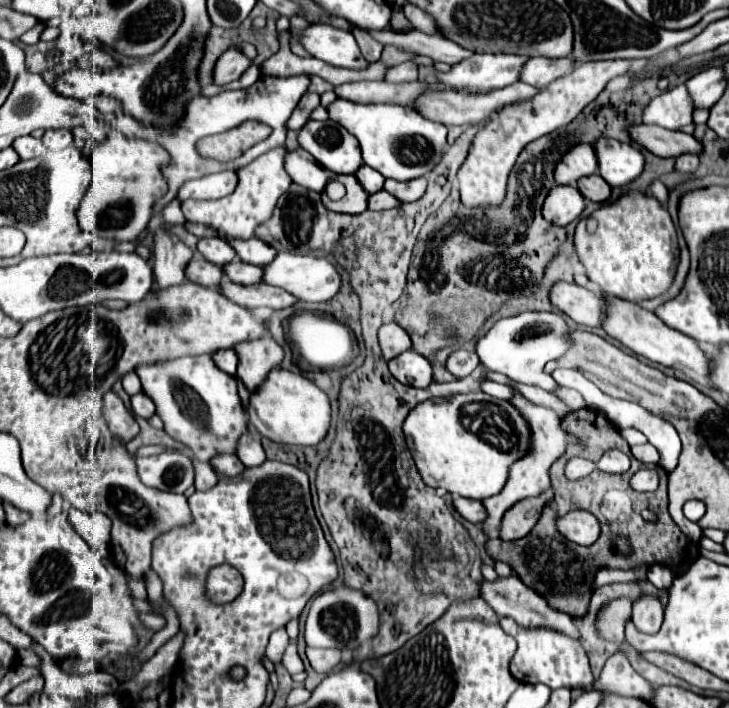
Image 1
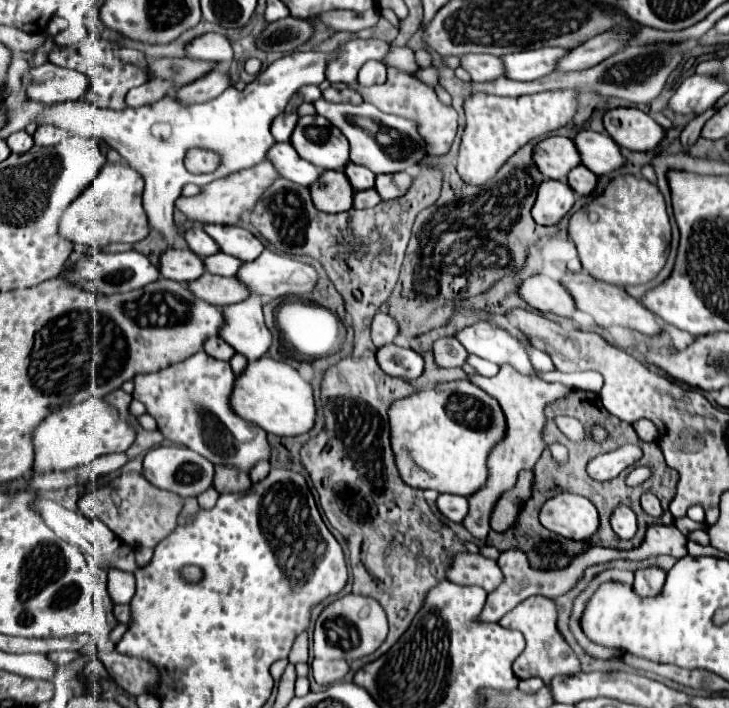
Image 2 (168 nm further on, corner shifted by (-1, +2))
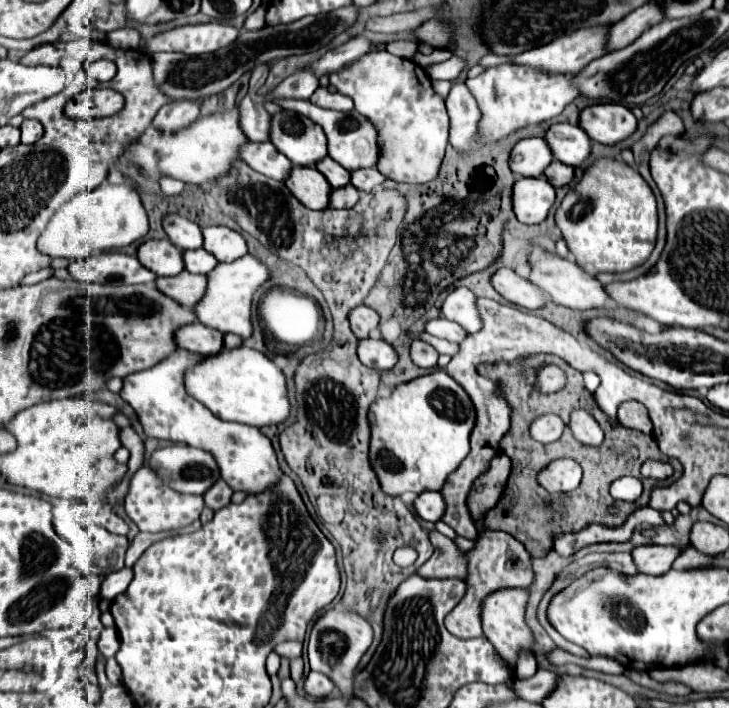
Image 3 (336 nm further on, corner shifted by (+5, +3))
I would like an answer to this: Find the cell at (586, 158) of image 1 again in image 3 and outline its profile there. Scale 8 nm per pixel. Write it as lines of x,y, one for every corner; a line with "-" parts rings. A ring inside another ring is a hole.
521,139
509,159
509,167
519,177
543,177
545,167
553,161
545,139

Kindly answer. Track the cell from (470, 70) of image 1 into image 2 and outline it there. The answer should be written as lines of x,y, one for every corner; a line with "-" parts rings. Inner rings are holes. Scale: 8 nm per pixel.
539,48
501,56
501,62
505,66
505,78
529,82
539,76
547,76
551,72
551,64
555,64
555,60
559,60
563,52
565,50
561,48

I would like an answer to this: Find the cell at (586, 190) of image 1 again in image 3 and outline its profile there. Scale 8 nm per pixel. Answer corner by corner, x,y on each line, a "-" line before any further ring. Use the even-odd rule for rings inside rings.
551,161
545,169
545,177
553,187
563,187
573,179
573,167
559,161

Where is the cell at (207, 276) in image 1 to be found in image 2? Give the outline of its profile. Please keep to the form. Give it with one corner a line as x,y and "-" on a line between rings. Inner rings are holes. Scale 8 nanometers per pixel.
191,250
179,252
165,252
161,256
161,274
171,280
185,280
193,282
205,272
203,260

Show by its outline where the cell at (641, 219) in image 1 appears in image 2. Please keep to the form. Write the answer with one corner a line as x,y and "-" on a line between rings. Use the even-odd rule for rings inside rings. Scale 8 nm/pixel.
617,176
601,196
575,212
569,220
569,236
577,244
583,270
613,286
639,286
655,280
667,262
671,224
659,188
635,176

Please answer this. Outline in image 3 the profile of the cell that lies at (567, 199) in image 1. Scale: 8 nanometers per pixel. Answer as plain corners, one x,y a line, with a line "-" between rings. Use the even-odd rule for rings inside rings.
521,177
513,183
511,203
513,213
521,223
541,223
555,203
555,189
543,177

